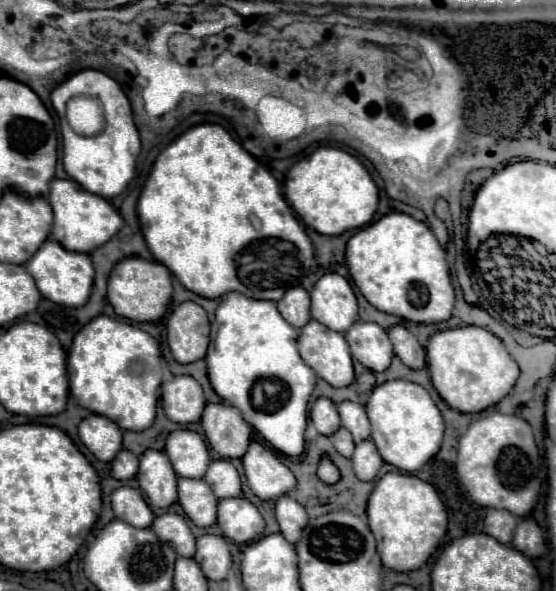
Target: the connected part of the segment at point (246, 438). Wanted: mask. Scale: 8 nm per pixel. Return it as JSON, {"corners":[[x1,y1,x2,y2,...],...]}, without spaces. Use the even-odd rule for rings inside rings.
{"corners":[[225,402,207,404,201,426,213,450,223,458,241,458,251,442,251,426,235,406]]}

